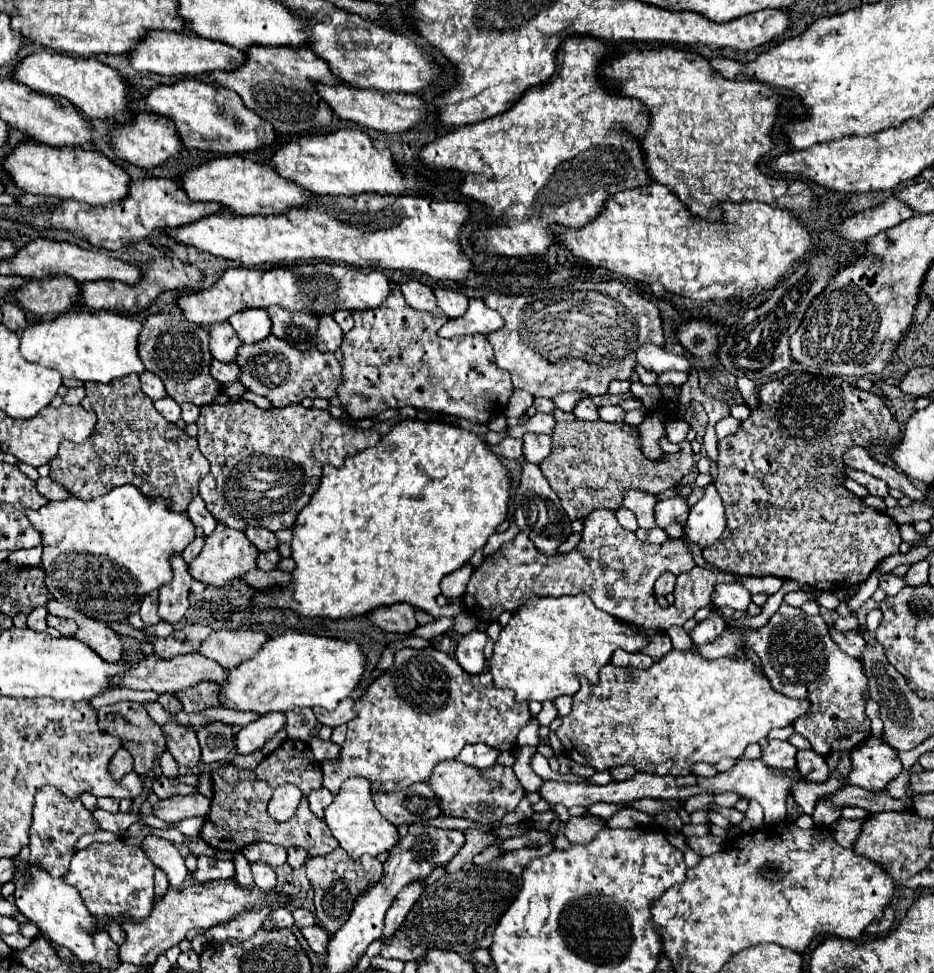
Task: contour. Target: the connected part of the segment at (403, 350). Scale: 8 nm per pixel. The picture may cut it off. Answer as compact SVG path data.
M397 284L393 294L379 308L367 312L353 312L355 326L343 336L343 384L339 386L339 400L351 418L373 418L373 414L389 408L413 406L417 410L431 410L465 418L473 424L489 424L503 414L513 394L511 376L495 364L491 344L485 334L469 334L461 340L445 340L437 332L449 320L441 310L419 312L405 300Z

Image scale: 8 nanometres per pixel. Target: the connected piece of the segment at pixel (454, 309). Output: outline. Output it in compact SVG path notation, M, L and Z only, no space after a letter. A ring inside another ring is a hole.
M437 288L437 290L435 290L435 296L437 296L439 308L441 308L449 318L459 318L459 316L463 316L463 312L467 310L469 298L467 298L465 294L461 294L461 292Z

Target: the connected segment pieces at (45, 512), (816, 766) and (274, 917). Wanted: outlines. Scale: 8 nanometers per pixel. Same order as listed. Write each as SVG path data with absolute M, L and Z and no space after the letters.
M119 486L111 494L91 500L71 496L63 502L49 502L39 510L27 510L27 518L43 534L41 568L55 600L107 624L125 622L131 614L139 612L141 598L171 580L171 558L181 554L197 536L187 512L175 512L169 498L143 496L135 486Z
M813 750L797 752L797 768L803 772L803 776L807 776L809 782L825 782L825 778L831 774L825 756Z
M285 908L285 910L279 910L279 912L271 912L269 918L265 918L263 922L263 928L265 930L273 930L273 928L291 928L293 926L293 916L291 912Z

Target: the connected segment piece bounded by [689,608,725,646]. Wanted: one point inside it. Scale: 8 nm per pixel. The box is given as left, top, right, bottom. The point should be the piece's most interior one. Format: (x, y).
(704, 632)

